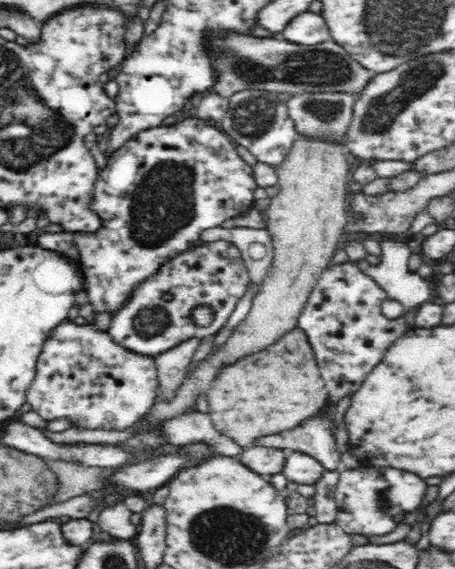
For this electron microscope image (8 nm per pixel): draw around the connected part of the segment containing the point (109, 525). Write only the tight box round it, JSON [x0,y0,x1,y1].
[97,502,137,540]

